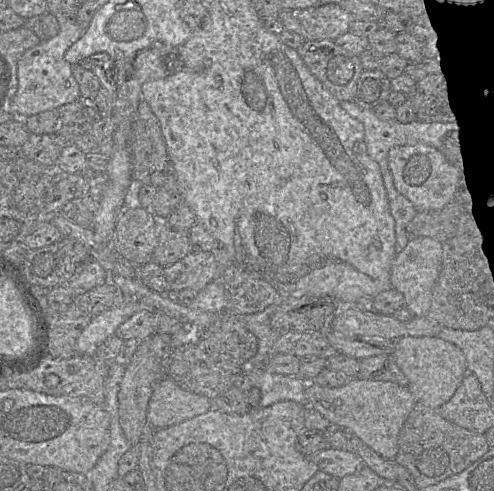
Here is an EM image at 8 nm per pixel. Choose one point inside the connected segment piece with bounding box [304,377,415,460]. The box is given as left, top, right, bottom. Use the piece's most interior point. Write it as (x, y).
(375, 410)

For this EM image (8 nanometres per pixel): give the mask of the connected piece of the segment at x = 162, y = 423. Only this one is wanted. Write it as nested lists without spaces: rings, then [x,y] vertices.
[[[169,377],[161,378],[154,386],[148,403],[147,423],[156,429],[181,423],[213,408],[206,396],[183,389]]]

